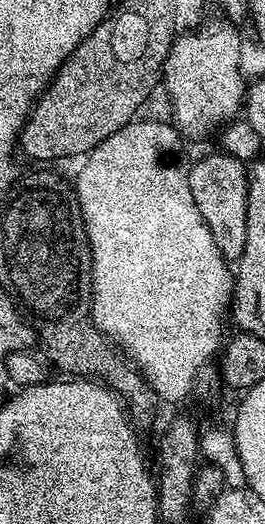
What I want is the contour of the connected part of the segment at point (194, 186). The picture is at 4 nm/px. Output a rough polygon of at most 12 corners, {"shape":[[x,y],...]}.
{"shape":[[216,151],[188,184],[216,248],[240,259],[247,239],[244,162]]}

